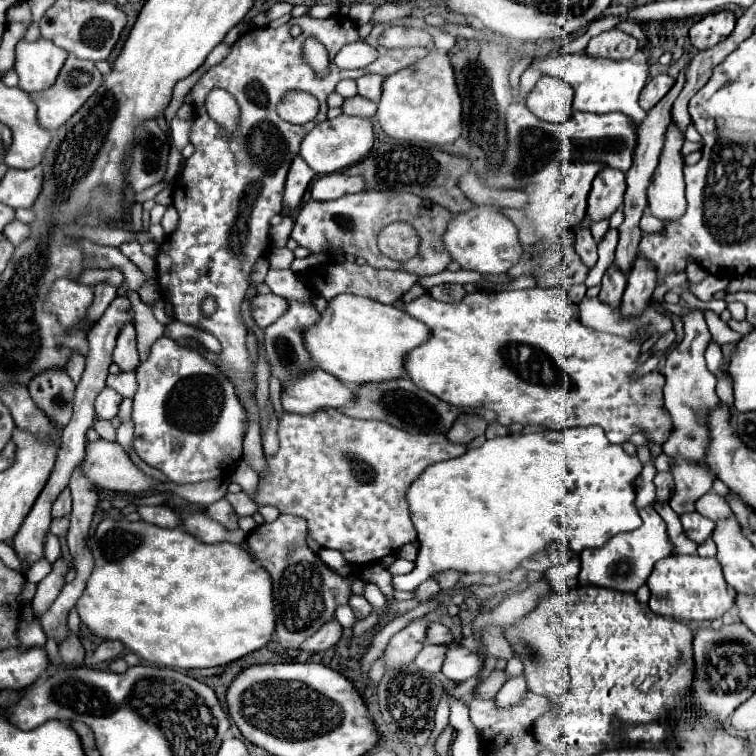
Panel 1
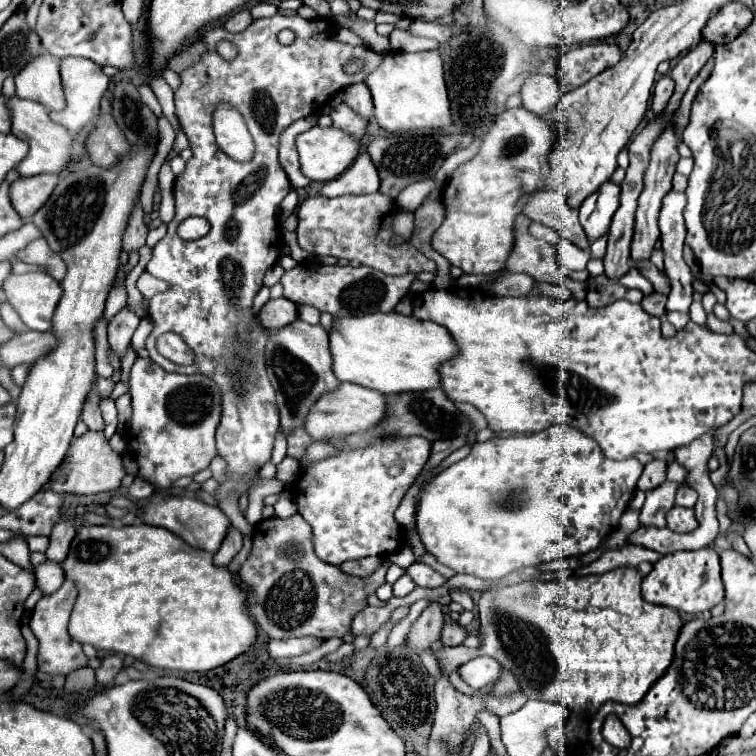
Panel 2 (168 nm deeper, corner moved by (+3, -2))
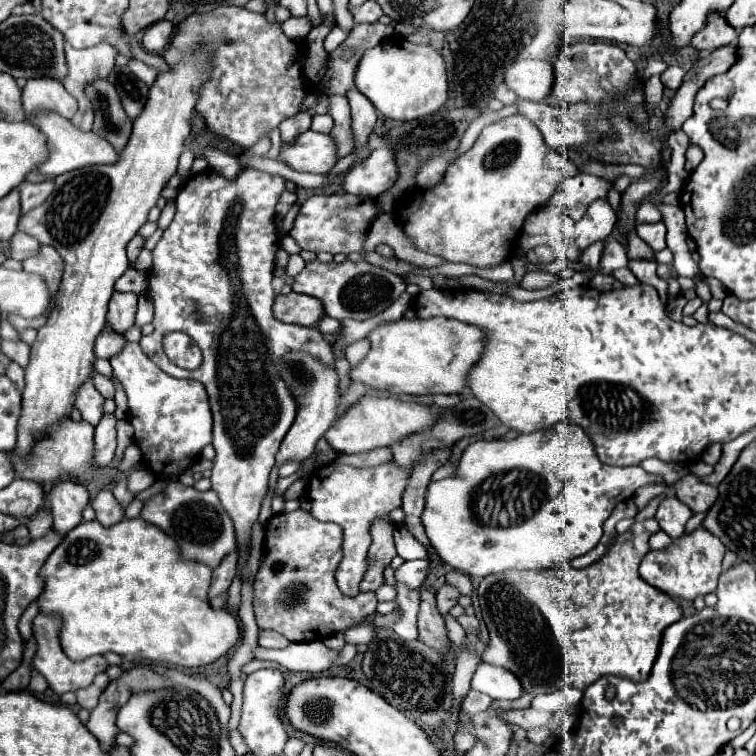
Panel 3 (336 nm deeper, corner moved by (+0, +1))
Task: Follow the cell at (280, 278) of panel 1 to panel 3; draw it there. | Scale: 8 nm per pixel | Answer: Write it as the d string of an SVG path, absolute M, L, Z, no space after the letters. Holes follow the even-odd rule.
M325 316L321 322L319 322L319 330L327 336L331 336L331 338L335 338L337 334L339 334L339 330L341 330L341 322L339 320L333 320L333 318L329 318L329 316Z

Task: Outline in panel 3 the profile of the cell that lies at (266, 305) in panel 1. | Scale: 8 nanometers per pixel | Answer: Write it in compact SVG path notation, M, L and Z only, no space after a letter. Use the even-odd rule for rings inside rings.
M287 294L287 296L277 296L275 300L275 316L283 322L289 324L299 324L299 326L317 326L317 322L325 316L323 304L315 296L307 294Z

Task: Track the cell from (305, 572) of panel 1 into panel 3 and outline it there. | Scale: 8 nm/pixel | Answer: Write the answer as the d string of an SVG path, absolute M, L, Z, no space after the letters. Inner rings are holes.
M301 508L295 512L275 514L265 528L265 562L255 576L255 618L257 626L263 630L275 630L289 642L309 642L325 640L329 634L345 632L347 628L359 624L361 620L375 614L377 598L375 592L361 592L355 598L341 594L335 582L335 570L341 562L343 530L331 522L319 522L309 512Z

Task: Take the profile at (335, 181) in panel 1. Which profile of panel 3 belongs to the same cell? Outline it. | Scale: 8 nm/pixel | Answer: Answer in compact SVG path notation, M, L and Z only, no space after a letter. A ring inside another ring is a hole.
M383 146L371 152L369 158L357 162L343 180L343 190L355 196L377 198L387 192L399 176L395 154L391 148Z

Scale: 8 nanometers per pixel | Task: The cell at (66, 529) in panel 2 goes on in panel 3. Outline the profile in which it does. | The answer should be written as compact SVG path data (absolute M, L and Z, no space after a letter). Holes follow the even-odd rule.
M57 480L49 492L53 528L61 534L67 534L81 522L81 512L89 504L89 492L85 486L73 480Z

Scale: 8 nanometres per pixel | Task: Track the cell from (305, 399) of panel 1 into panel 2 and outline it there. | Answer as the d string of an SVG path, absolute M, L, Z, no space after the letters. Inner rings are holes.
M340 383L336 389L326 391L312 405L312 409L306 415L304 427L318 441L326 441L328 437L336 437L336 435L346 437L346 435L352 435L362 429L370 429L376 423L380 423L380 419L384 417L384 409L386 409L386 399L378 391L364 389L354 383Z

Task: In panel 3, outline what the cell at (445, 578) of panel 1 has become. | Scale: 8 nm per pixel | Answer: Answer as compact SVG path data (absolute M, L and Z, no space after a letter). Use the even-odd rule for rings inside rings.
M409 560L403 562L397 570L395 570L395 580L403 586L407 586L409 590L419 590L421 584L427 580L429 574L429 560Z

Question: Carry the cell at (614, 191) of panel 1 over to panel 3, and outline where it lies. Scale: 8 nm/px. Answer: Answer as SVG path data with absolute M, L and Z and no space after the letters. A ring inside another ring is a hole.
M595 200L587 214L575 224L575 244L579 250L585 250L593 242L601 242L611 236L615 224L615 212L607 200Z

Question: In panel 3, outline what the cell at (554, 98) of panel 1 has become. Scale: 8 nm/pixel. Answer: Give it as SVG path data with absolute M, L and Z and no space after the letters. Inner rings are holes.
M519 60L505 70L503 82L521 100L539 102L551 92L551 64L547 60Z

